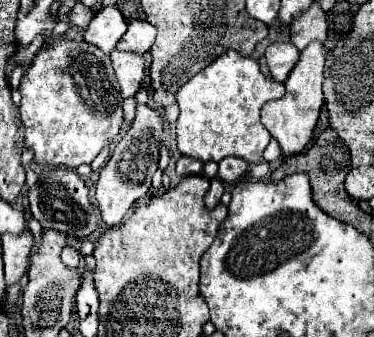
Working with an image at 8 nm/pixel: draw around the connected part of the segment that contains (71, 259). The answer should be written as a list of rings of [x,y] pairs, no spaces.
[[[66,246],[62,250],[62,262],[68,266],[68,268],[78,268],[80,266],[80,254],[76,248],[72,246]]]

